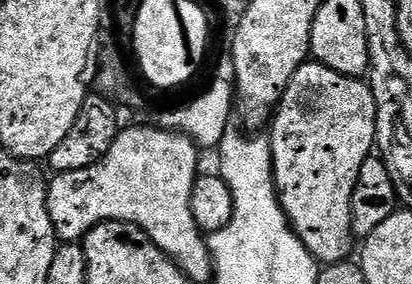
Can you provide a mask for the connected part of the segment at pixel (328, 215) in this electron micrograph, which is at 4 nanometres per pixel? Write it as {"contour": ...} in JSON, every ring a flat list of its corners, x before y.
{"contour":[[308,62,293,74,293,82,285,90,285,94,279,100,279,106,275,110,275,115,269,125,269,139,271,142,271,171,275,174,275,191,279,194,279,205,283,207,283,213,287,215,287,223,291,226,291,231,295,237,307,247,312,258,320,265,341,264,348,259,353,245,351,234,351,199,353,190,357,186,357,174,361,174,361,162,365,162,367,156,372,155,376,147,375,127,377,126,377,102,371,93,370,83,362,79,337,74,337,70,329,70,329,66]]}

